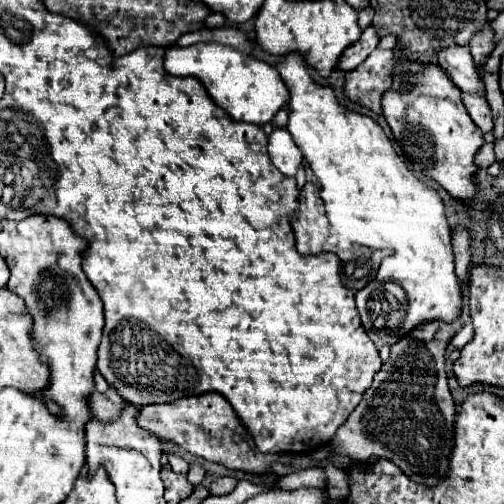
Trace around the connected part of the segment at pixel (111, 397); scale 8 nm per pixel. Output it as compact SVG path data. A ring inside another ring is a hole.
M109 388L107 392L97 392L97 390L93 390L93 392L87 396L87 402L89 402L91 412L93 412L95 418L99 418L99 420L117 418L117 414L121 412L121 406L123 406L123 398L121 398L113 388Z

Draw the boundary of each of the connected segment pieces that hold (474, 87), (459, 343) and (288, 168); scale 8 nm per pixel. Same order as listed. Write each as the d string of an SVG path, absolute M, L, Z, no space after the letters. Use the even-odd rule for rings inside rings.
M443 46L437 50L437 64L447 70L449 78L461 92L485 94L481 74L469 54L469 46Z
M467 324L465 328L461 328L457 334L455 334L455 348L463 348L465 342L471 342L473 340L473 326Z
M275 128L271 134L269 134L269 156L271 156L271 162L283 172L283 174L289 174L289 176L295 176L301 162L303 162L303 154L301 150L297 148L297 144L293 142L291 134L287 128Z

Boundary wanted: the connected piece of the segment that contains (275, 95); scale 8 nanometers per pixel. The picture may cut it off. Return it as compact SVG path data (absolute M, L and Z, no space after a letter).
M193 44L187 48L169 46L165 50L165 70L171 76L193 76L197 78L213 102L227 110L227 114L237 122L249 122L263 126L275 118L275 114L289 102L289 90L279 76L277 68L243 54L231 46L223 44Z

